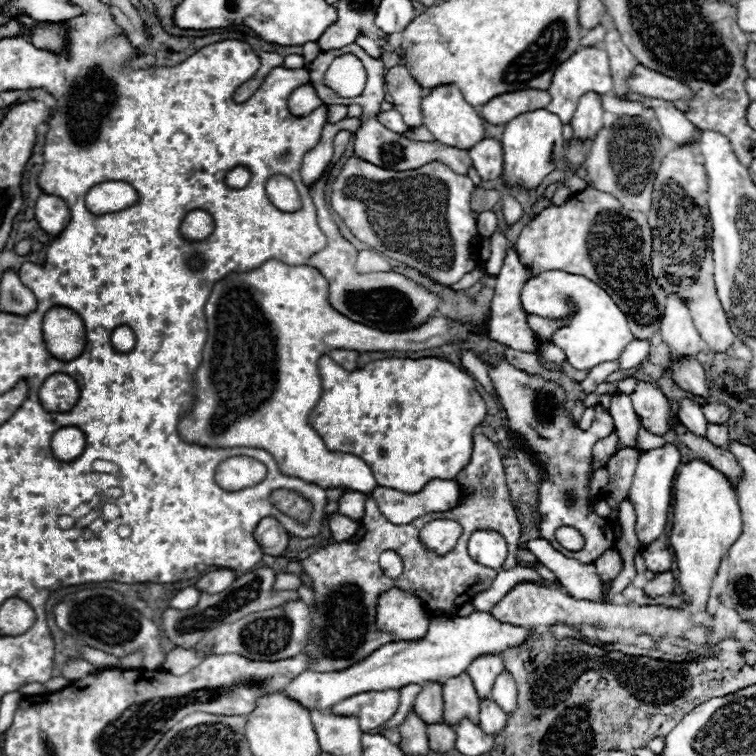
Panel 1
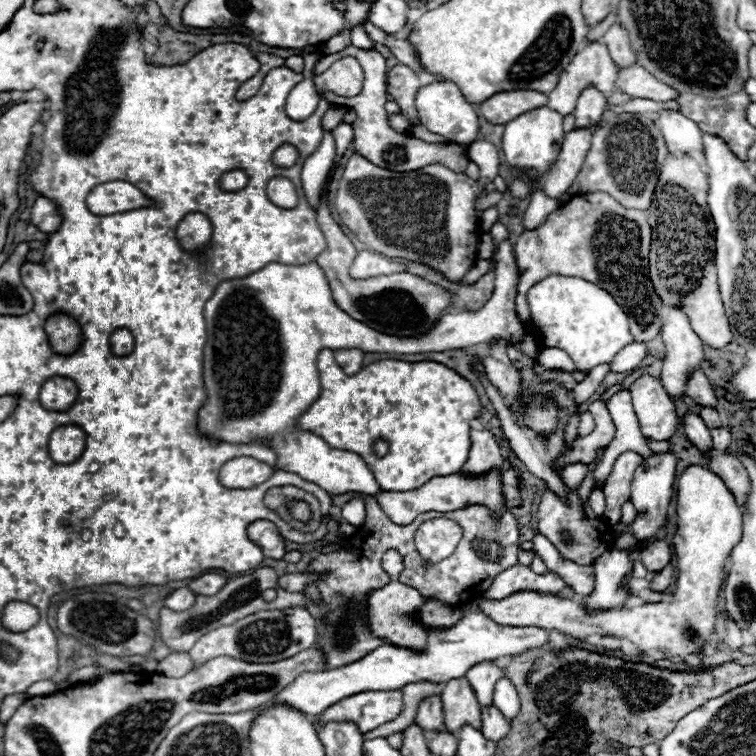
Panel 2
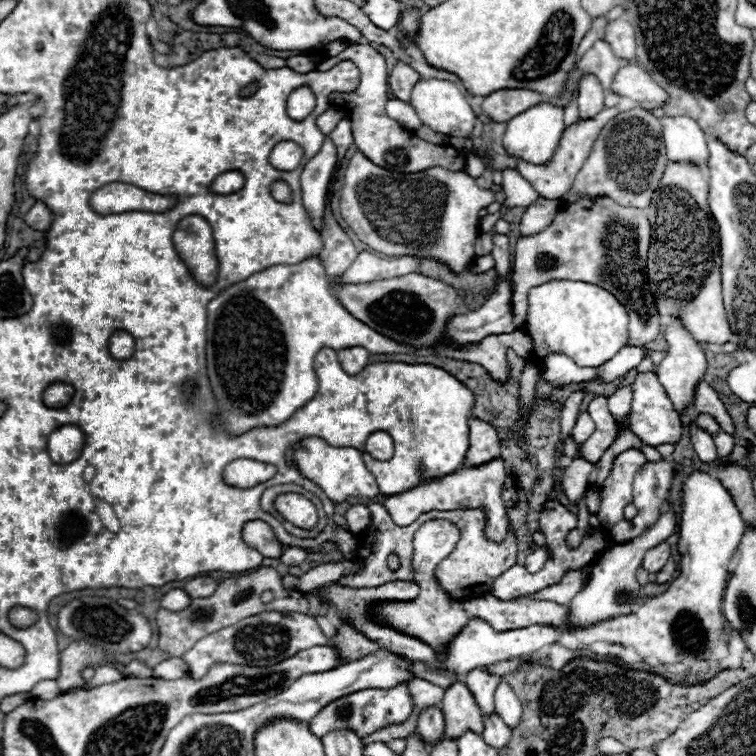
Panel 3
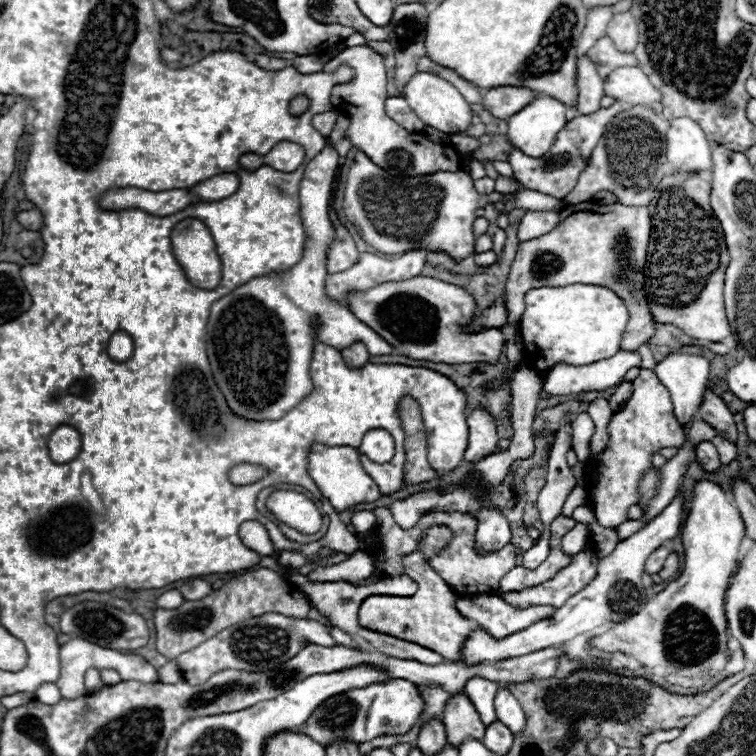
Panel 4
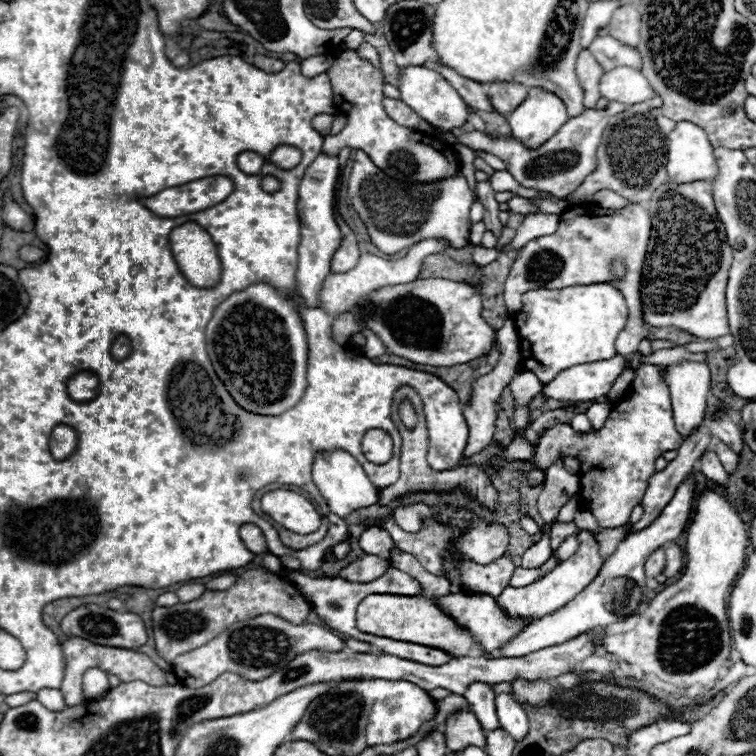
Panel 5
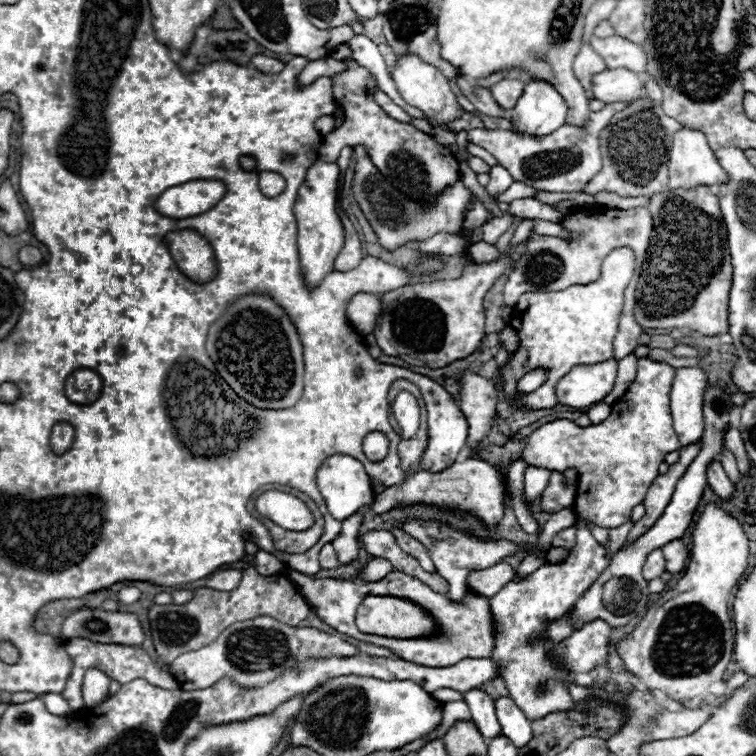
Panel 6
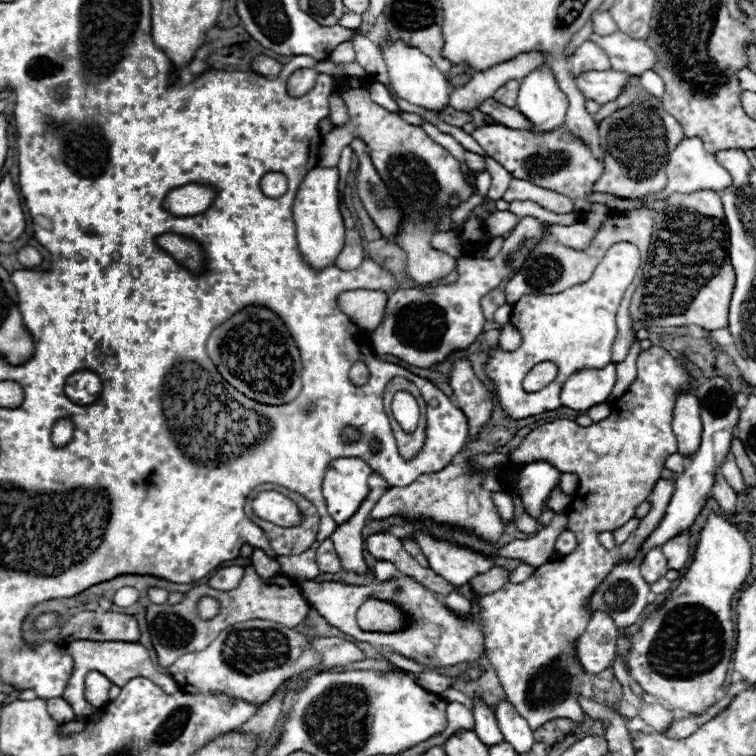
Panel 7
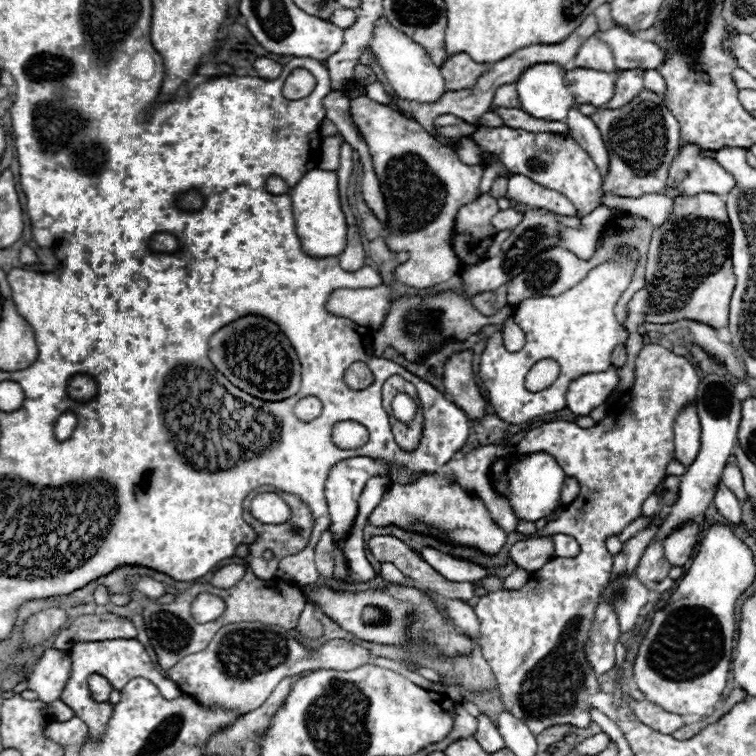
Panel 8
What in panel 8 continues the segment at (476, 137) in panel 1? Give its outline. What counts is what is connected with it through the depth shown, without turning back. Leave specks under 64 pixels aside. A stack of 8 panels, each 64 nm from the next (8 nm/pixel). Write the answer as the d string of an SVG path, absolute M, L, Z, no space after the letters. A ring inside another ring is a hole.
M380 18L376 22L370 46L376 52L376 58L384 72L386 82L392 86L392 90L396 94L400 94L400 98L414 100L414 102L438 102L446 94L444 78L442 78L438 66L426 54L426 50L420 44L412 42L412 38L400 34L398 30L392 30L392 26L388 24L386 18Z

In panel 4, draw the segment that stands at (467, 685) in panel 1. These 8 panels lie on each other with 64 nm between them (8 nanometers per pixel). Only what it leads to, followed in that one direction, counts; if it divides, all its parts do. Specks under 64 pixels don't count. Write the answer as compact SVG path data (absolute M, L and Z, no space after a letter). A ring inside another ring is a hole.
M466 692L452 694L450 700L444 706L444 726L446 726L446 736L448 744L458 746L466 738L480 738L484 736L486 726L480 720L480 714L476 712L474 704L466 696Z

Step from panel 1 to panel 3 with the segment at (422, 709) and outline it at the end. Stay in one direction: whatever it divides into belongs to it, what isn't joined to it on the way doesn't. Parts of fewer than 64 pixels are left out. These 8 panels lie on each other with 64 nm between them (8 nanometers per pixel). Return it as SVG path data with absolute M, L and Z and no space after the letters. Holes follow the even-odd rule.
M430 706L420 712L416 732L422 736L422 740L428 746L432 746L434 742L438 742L444 736L444 714L442 714L440 706Z

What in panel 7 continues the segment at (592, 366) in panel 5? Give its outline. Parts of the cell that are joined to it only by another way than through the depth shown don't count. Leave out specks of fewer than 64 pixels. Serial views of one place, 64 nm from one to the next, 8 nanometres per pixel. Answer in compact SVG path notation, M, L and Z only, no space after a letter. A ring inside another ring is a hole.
M610 362L604 368L584 368L574 372L562 384L562 404L572 410L588 410L596 404L606 402L616 384L616 364Z

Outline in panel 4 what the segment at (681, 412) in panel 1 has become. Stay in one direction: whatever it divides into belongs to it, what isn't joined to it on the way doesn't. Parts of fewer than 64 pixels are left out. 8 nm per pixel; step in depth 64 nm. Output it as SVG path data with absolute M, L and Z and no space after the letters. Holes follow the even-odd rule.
M700 442L696 446L696 456L698 456L698 462L700 466L706 470L706 472L714 472L718 470L722 464L718 460L718 452L716 452L716 446L712 442Z

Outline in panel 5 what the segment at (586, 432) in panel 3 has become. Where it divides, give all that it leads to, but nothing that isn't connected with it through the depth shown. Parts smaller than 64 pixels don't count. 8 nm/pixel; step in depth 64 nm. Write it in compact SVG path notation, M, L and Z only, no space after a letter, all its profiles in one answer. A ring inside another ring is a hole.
M578 414L578 416L570 422L570 426L572 426L576 432L580 432L580 434L586 434L586 432L592 430L592 424L590 424L590 420L588 420L586 414Z

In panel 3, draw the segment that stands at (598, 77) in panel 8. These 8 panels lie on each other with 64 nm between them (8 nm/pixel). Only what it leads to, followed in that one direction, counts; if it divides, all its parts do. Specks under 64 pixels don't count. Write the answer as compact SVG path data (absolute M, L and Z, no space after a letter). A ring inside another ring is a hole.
M628 64L620 68L612 82L612 92L626 96L634 102L664 102L668 98L668 92L658 86L648 72L644 72L638 64ZM540 102L536 106L532 106L532 110L526 110L524 114L518 114L516 118L512 118L510 122L506 122L506 132L502 138L504 150L506 154L510 154L512 158L520 158L532 164L546 164L552 160L560 136L564 132L564 110L558 106L552 106L548 102Z

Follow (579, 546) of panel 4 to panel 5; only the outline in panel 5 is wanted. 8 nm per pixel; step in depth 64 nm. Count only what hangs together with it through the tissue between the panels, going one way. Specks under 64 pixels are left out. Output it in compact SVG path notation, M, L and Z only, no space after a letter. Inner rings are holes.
M578 533L575 535L567 538L556 550L554 553L554 556L559 561L564 561L568 559L570 556L572 556L578 549L579 546L579 540L578 540Z

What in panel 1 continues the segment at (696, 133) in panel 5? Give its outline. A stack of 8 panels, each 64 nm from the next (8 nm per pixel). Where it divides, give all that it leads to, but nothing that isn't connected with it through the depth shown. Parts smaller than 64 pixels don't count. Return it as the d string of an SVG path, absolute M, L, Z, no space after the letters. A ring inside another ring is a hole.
M630 94L630 100L642 102L652 114L658 118L662 134L672 142L672 144L682 144L682 142L692 142L696 134L696 126L686 118L684 112L674 108L670 100L660 100L660 98L648 98L640 94Z

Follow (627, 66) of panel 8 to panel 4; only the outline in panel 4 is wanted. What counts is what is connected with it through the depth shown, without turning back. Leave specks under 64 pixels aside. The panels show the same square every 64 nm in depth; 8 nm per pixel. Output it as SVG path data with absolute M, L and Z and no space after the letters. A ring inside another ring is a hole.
M600 38L590 50L588 50L588 58L594 62L596 70L600 72L600 78L606 80L608 74L620 66L636 66L636 58L634 54L622 54L614 48L610 38Z

